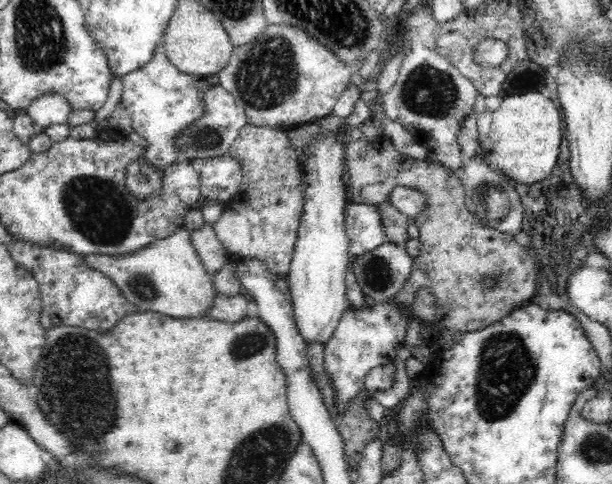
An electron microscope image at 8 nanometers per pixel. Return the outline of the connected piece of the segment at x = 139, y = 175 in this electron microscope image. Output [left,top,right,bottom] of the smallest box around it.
[126,159,161,197]

